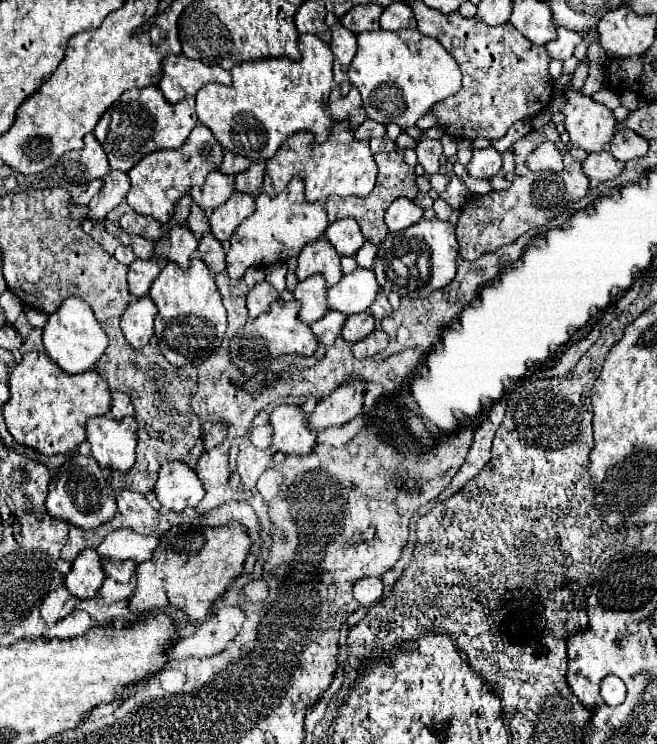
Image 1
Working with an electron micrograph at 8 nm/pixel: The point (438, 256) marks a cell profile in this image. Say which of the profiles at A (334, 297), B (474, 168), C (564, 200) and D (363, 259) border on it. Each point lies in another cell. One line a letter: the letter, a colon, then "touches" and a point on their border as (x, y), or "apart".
A: touches (376, 279)
B: apart
C: touches (457, 242)
D: touches (374, 256)

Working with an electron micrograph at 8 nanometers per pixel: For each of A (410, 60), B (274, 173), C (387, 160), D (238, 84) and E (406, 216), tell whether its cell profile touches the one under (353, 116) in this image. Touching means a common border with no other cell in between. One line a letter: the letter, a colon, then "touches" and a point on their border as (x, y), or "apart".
A: touches (361, 99)
B: touches (344, 121)
C: apart
D: touches (328, 106)
E: apart

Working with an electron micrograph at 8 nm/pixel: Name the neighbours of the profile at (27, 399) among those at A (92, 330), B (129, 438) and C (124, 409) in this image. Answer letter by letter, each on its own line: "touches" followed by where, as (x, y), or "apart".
A: touches (62, 369)
B: touches (91, 417)
C: touches (110, 403)

